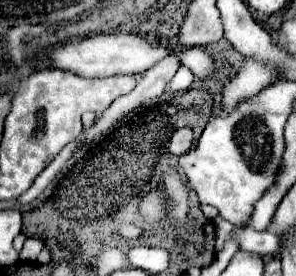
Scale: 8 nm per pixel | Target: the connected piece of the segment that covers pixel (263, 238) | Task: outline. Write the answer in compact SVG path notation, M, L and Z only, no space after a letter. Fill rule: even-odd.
M242 227L236 233L236 241L240 251L250 251L250 253L258 253L258 255L274 255L280 249L280 239L278 235L270 233L270 231L256 231L250 227Z

